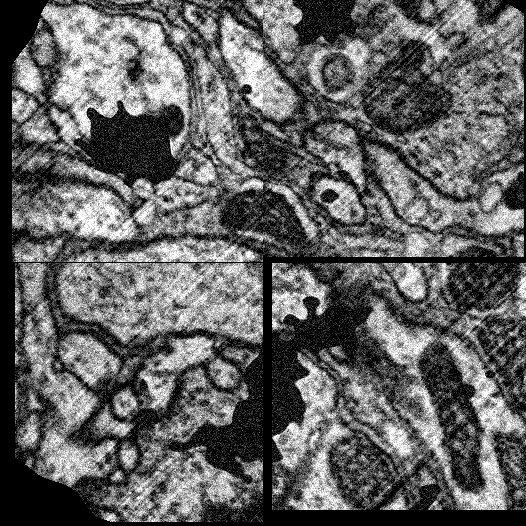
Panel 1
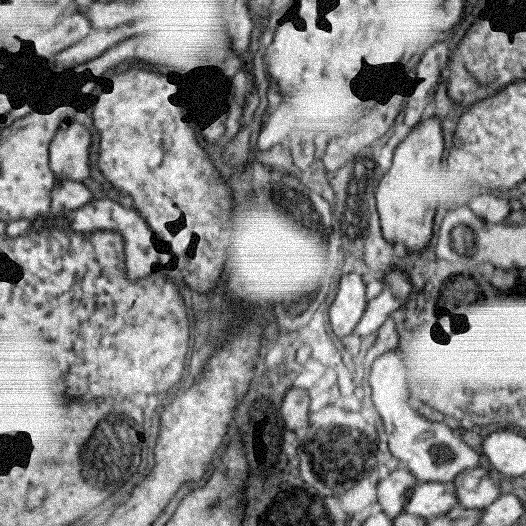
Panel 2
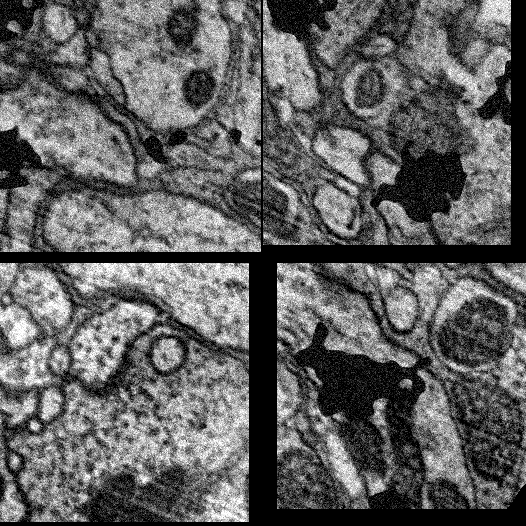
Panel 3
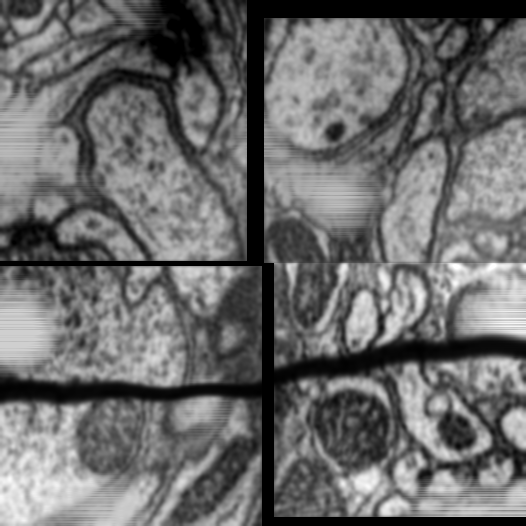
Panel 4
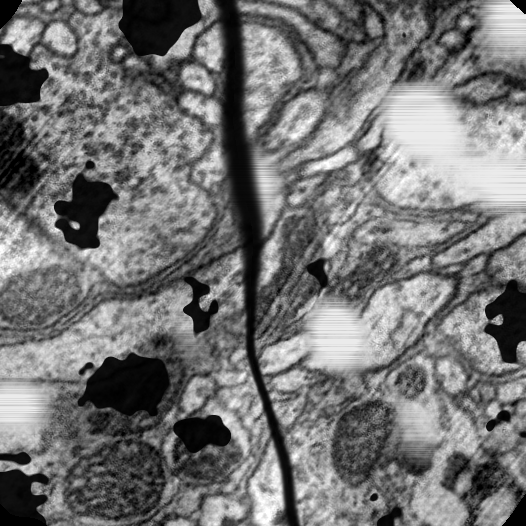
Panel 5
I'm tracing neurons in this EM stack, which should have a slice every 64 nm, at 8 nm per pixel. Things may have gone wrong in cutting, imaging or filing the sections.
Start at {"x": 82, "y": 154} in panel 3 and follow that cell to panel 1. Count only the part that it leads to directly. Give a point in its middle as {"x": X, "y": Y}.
{"x": 39, "y": 208}

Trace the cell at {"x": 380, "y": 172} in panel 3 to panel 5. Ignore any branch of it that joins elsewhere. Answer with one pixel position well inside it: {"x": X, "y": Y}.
{"x": 278, "y": 510}

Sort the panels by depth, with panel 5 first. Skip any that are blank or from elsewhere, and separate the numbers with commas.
5, 2, 4, 1, 3

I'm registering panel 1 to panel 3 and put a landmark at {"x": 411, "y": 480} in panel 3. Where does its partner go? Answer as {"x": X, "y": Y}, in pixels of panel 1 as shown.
{"x": 467, "y": 433}

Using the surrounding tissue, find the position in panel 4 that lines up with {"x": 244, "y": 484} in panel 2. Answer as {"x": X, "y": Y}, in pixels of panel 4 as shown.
{"x": 242, "y": 467}

